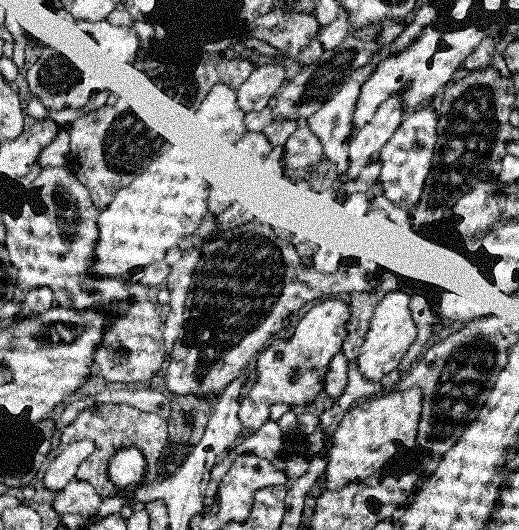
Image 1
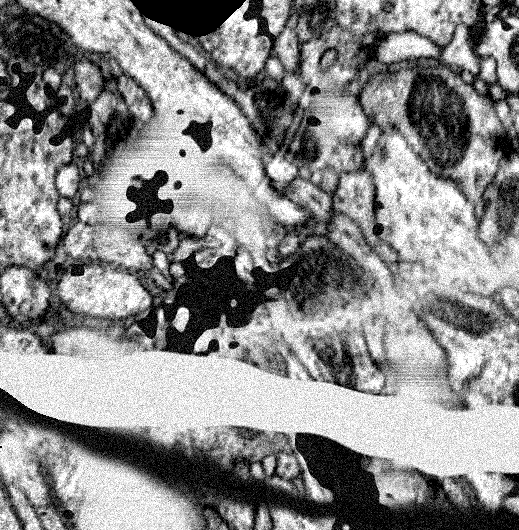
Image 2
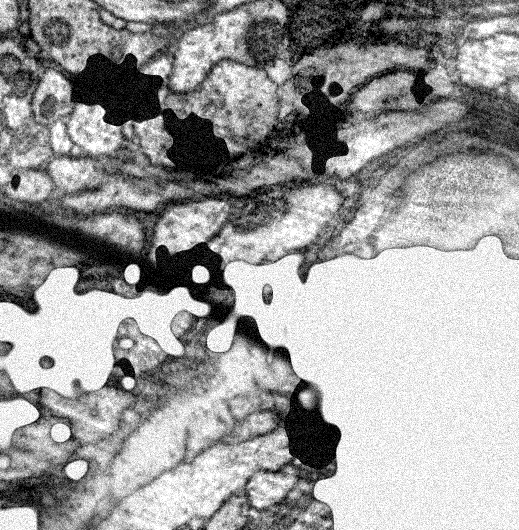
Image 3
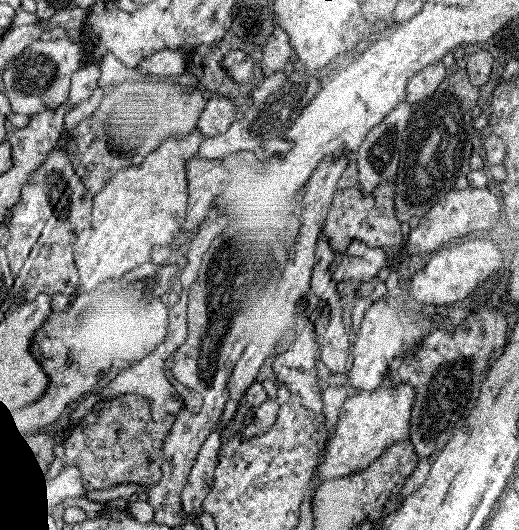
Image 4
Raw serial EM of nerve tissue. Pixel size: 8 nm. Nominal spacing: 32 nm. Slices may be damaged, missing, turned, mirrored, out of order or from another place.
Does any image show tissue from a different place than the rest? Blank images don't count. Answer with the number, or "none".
3

